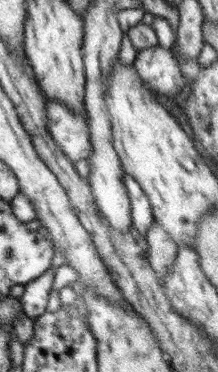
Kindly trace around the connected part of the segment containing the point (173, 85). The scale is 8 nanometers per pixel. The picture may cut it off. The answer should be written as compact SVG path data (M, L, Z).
M159 45L137 52L133 66L156 95L161 93L173 97L187 83L181 74L178 59L170 49Z

